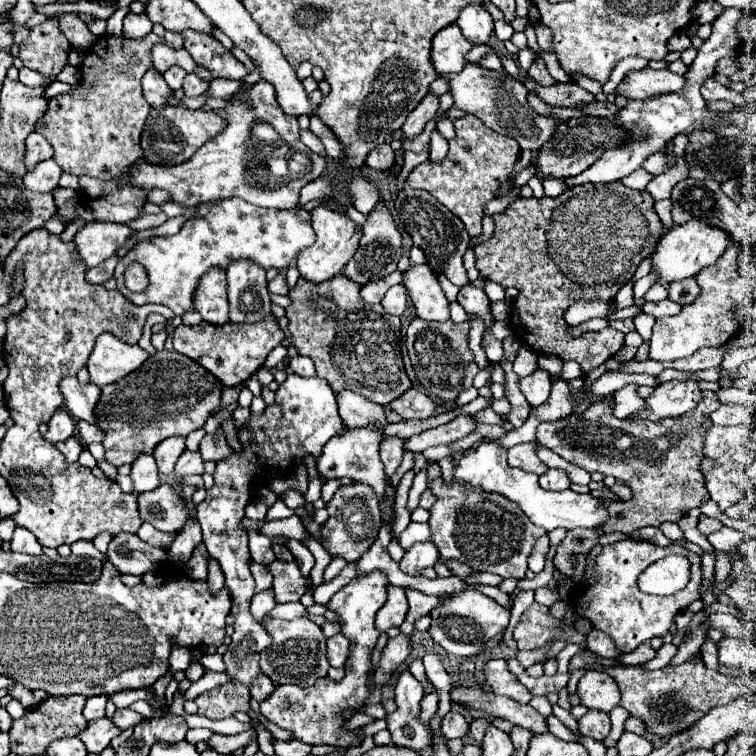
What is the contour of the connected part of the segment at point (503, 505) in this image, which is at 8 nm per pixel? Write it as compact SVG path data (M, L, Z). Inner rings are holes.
M442 477L428 479L430 491L436 495L436 503L430 507L430 535L438 549L438 563L456 559L478 571L496 573L504 579L522 579L528 569L528 555L534 541L544 535L514 501L500 493L486 493L484 489L472 489L460 481L444 483Z

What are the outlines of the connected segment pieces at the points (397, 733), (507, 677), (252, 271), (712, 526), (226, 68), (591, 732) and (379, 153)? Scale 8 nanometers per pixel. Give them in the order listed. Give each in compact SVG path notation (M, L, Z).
M402 671L398 675L394 693L398 709L386 717L388 729L392 733L392 743L414 751L430 747L430 729L420 721L420 701L424 697L422 685L412 677L410 671Z
M490 659L484 663L484 677L488 685L492 687L492 693L496 695L506 695L518 703L528 703L532 695L522 687L516 677L508 671L504 659Z
M232 261L226 269L228 273L228 301L230 301L230 321L234 323L256 323L270 315L270 295L268 295L268 281L266 271L260 265L254 265L254 261Z
M702 517L702 519L700 519L700 523L698 523L698 529L700 529L700 533L702 533L702 535L710 535L710 533L714 533L714 531L722 529L722 523L720 523L718 519Z
M188 29L182 33L182 39L184 49L192 55L196 65L206 67L214 77L242 79L246 75L244 65L214 37Z
M590 709L578 721L578 725L580 725L580 733L584 737L592 737L596 741L602 741L610 733L610 717L608 717L608 713L602 713L602 711Z
M388 143L372 149L366 157L366 165L374 171L382 171L382 169L386 169L386 165L392 165L392 163L394 163L394 151L390 149Z

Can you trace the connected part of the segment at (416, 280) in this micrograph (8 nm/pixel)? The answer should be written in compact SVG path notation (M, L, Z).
M414 265L404 273L404 285L408 287L410 299L416 307L416 315L424 321L446 321L450 319L448 299L428 265Z

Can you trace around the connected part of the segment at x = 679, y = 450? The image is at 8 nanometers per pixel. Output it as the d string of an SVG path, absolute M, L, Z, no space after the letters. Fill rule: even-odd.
M702 391L702 401L690 413L652 423L616 419L610 403L600 401L582 415L572 413L558 421L540 423L536 441L590 473L600 471L626 481L632 489L630 501L615 503L601 498L609 513L604 529L606 533L632 533L648 525L660 527L664 521L680 521L692 507L710 499L700 463L704 459L704 437L712 425L710 413L718 407L716 393Z

